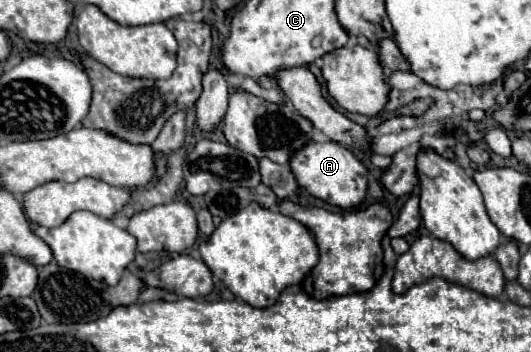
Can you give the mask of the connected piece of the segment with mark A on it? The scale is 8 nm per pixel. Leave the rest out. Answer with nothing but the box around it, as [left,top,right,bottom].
[290,141,368,209]

